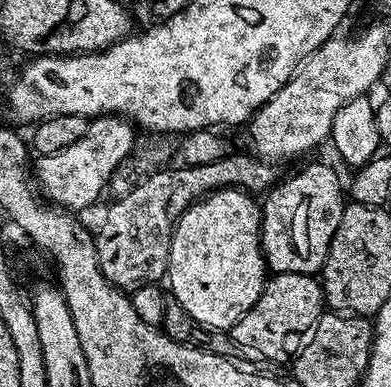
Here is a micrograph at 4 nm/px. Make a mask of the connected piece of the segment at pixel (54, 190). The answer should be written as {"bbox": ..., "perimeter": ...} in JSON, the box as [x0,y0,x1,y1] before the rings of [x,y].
{"bbox":[32,115,135,211],"perimeter":[[[121,115],[93,118],[88,131],[84,131],[84,139],[76,139],[76,143],[64,147],[64,151],[56,151],[51,157],[39,156],[38,162],[33,162],[32,177],[41,196],[49,204],[67,211],[79,211],[96,204],[106,184],[108,187],[119,172],[122,160],[135,152],[134,133],[135,126]]]}

